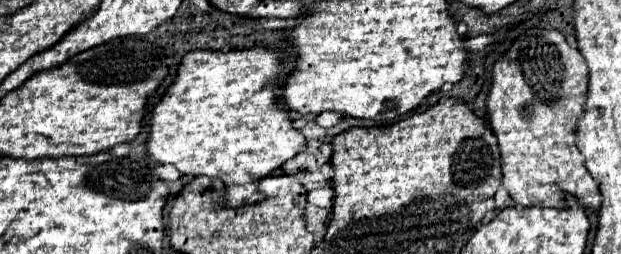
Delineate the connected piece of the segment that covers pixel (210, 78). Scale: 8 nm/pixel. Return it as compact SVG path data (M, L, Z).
M266 48L232 52L194 50L184 54L172 84L150 112L150 130L144 142L148 158L158 164L174 164L184 176L208 176L222 180L222 192L210 188L206 194L216 202L222 200L222 204L230 208L256 202L248 200L248 188L254 186L260 178L268 176L272 170L280 168L288 158L296 156L306 144L304 136L292 126L288 110L278 104L280 78L284 80L280 56Z

